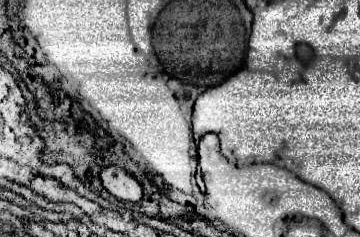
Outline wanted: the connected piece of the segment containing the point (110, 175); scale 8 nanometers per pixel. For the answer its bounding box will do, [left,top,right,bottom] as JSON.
[100,166,142,204]

